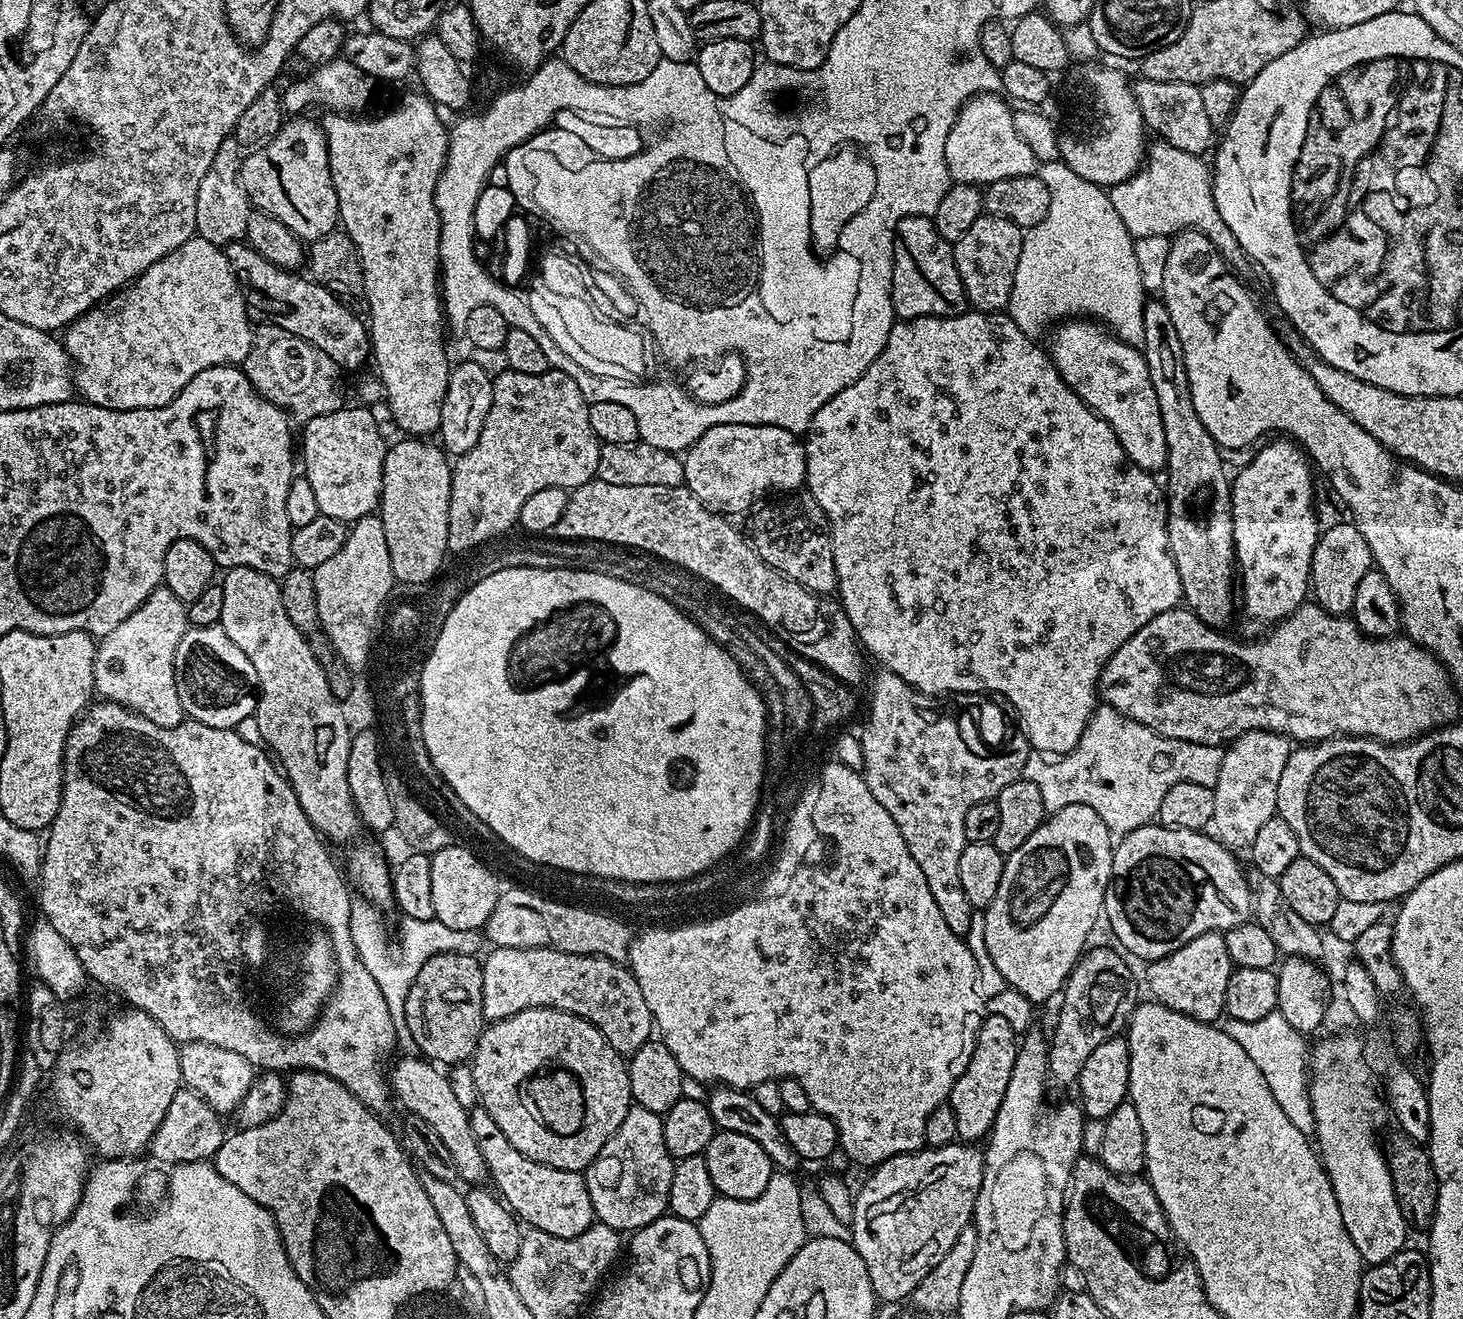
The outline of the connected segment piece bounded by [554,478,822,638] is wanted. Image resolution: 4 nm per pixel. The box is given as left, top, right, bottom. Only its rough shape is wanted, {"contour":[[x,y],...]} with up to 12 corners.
{"contour":[[686,486],[568,492],[554,532],[683,568],[791,638],[816,593]]}

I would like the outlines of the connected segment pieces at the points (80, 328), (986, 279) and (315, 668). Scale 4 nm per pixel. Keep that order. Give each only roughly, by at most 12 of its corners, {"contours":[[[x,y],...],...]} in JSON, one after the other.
{"contours":[[[198,235],[62,332],[79,399],[166,406],[254,324]],[[982,214],[952,244],[978,312],[1003,312],[1025,229]],[[223,576],[219,623],[250,662],[255,718],[306,818],[362,832],[353,735],[280,581]]]}

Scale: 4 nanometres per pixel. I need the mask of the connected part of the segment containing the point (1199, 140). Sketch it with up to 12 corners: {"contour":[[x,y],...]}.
{"contour":[[1132,84],[1145,125],[1203,157],[1213,147],[1199,87]]}

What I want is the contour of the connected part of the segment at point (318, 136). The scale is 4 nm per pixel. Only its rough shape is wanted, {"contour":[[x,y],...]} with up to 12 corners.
{"contour":[[285,119],[240,161],[253,209],[301,241],[337,231],[323,127]]}

